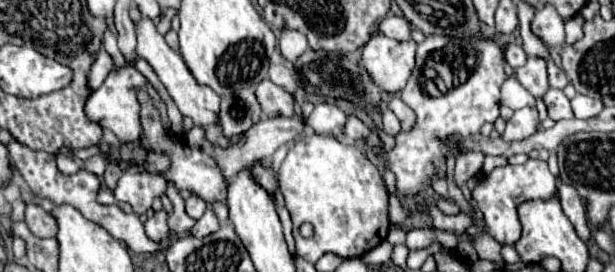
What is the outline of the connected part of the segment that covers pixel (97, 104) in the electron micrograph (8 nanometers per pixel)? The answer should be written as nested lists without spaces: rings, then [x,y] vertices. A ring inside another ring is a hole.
[[[124,66],[120,70],[112,70],[106,76],[104,84],[88,96],[86,106],[84,106],[86,118],[90,122],[100,124],[102,128],[110,128],[122,144],[138,140],[138,136],[142,132],[142,126],[138,122],[140,106],[138,106],[138,100],[136,100],[136,92],[138,92],[138,88],[144,88],[144,86],[146,86],[146,78],[134,66]]]

